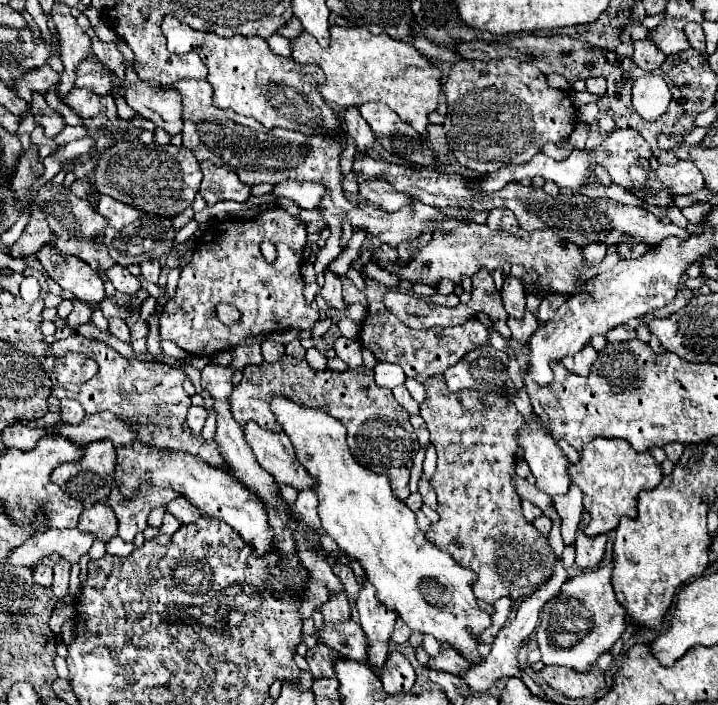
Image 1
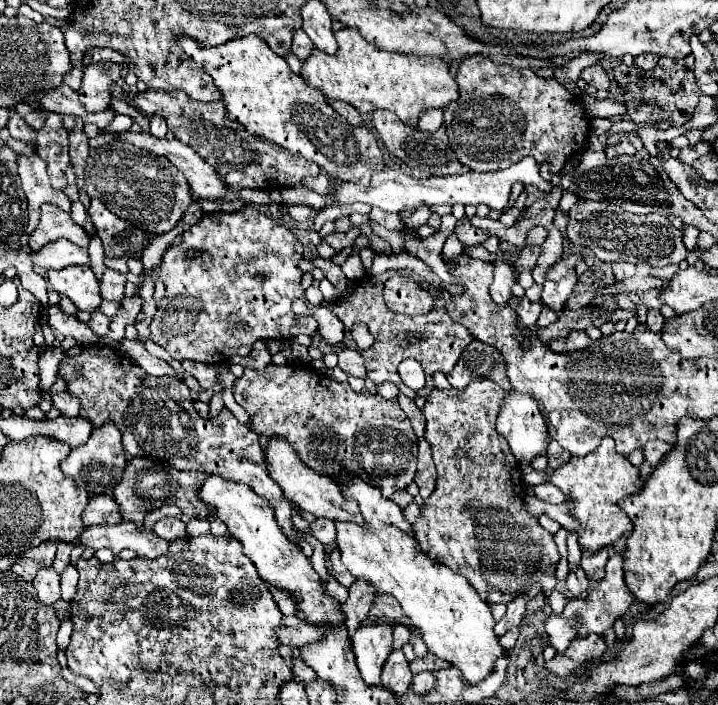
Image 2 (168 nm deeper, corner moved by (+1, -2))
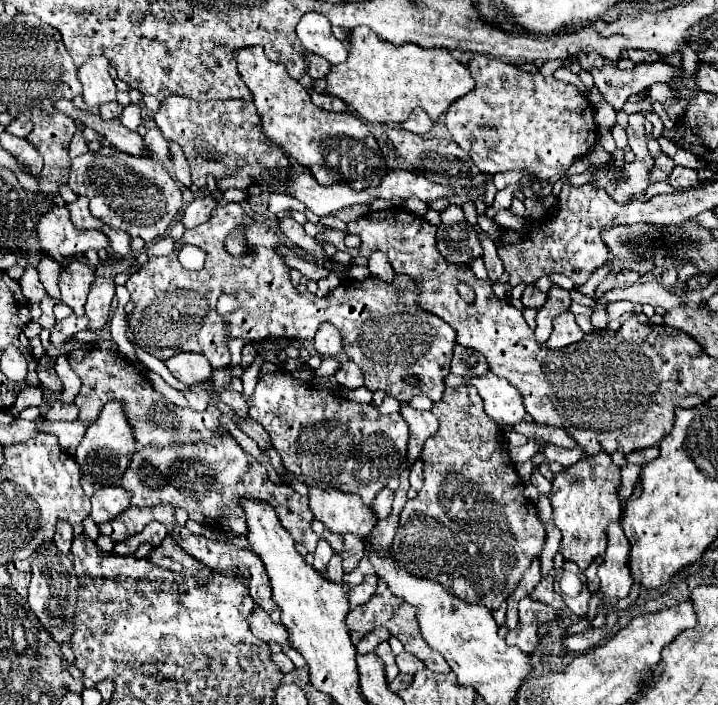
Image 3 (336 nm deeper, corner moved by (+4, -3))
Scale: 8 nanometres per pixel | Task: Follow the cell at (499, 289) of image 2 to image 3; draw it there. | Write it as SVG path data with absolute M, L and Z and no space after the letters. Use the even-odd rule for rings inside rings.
M478 233L478 239L480 239L480 245L484 249L484 255L482 255L482 261L486 265L486 271L490 275L490 281L498 281L498 277L504 273L504 265L496 253L496 245L492 241L492 237L488 233Z

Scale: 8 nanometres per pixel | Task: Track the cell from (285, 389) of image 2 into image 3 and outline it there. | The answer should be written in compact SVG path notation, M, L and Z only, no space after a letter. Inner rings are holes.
M278 371L258 379L254 395L248 399L248 417L258 421L270 435L272 447L282 457L284 467L304 485L320 489L340 489L344 493L356 493L366 505L372 505L376 493L388 485L392 477L398 477L406 465L406 441L408 425L400 413L380 415L374 405L362 405L336 397L312 385L300 385L290 373Z

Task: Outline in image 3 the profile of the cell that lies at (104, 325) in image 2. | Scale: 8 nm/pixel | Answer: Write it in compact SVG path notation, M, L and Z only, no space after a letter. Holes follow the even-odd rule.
M66 317L62 321L56 321L56 325L50 329L50 343L52 345L62 345L62 343L68 343L74 339L74 335L78 331L84 331L86 329L86 317Z

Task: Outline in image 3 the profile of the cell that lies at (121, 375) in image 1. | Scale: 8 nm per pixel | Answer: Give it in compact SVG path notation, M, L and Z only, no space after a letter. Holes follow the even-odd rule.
M76 349L68 355L68 363L74 369L74 373L82 379L82 389L76 397L76 407L80 409L80 421L84 421L86 425L94 423L94 419L98 417L98 413L102 411L102 405L106 405L108 401L120 399L126 405L126 417L130 417L130 425L134 429L134 439L140 447L158 447L158 445L184 445L190 441L206 441L210 437L220 437L222 433L228 433L224 427L220 427L218 419L220 419L220 409L214 404L209 404L204 413L196 413L192 409L180 409L176 405L160 405L156 403L158 395L152 389L150 381L144 377L142 373L124 357L118 355L118 351L112 349Z

